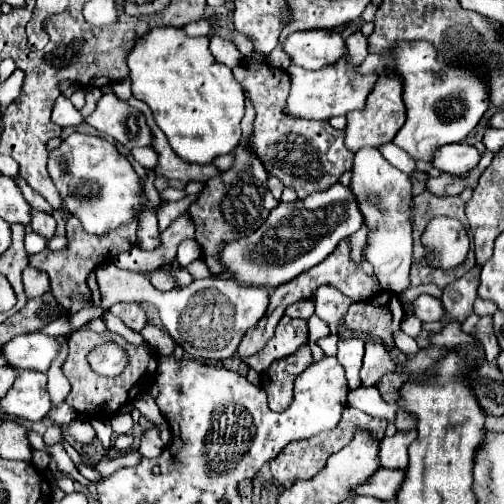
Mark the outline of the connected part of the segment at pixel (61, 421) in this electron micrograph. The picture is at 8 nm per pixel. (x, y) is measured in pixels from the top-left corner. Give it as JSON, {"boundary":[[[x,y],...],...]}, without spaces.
{"boundary":[[[61,403],[49,412],[49,419],[59,425],[68,425],[77,416],[77,412],[67,403]]]}

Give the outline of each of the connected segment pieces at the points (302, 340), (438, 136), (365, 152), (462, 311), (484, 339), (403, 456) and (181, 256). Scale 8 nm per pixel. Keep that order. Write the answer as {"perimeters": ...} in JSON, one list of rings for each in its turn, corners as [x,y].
{"perimeters":[[[[283,317],[277,325],[277,331],[273,335],[273,339],[267,343],[265,351],[261,351],[259,355],[253,355],[251,359],[247,359],[245,363],[249,367],[253,367],[255,371],[265,371],[273,361],[283,359],[293,355],[301,345],[309,343],[309,329],[307,329],[307,321],[303,319],[291,319],[291,317]]],[[[427,41],[399,43],[393,55],[397,73],[405,81],[403,99],[407,107],[407,121],[393,143],[407,151],[413,161],[431,161],[443,145],[463,141],[481,121],[483,113],[489,109],[487,91],[483,91],[483,83],[475,79],[473,71],[439,61],[435,49]]],[[[363,147],[355,153],[351,187],[359,195],[359,209],[363,211],[365,223],[369,225],[367,239],[367,261],[373,265],[375,275],[385,291],[403,293],[409,289],[409,267],[413,237],[409,225],[409,205],[411,205],[411,183],[407,173],[395,169],[385,161],[385,157],[375,147]]],[[[473,267],[467,275],[459,277],[455,283],[449,283],[443,289],[441,301],[447,315],[459,325],[473,313],[473,301],[477,299],[479,287],[479,269]]],[[[471,315],[463,327],[461,327],[467,335],[471,335],[473,339],[477,339],[481,345],[483,345],[483,351],[485,351],[485,359],[489,363],[493,363],[499,355],[499,343],[493,335],[493,323],[491,323],[491,317],[479,317],[479,315]]],[[[397,431],[391,437],[385,437],[379,447],[381,467],[387,469],[405,469],[409,463],[407,449],[417,439],[417,431]]],[[[185,239],[181,245],[179,245],[179,251],[177,251],[177,261],[187,267],[189,263],[201,259],[201,247],[195,239]]]]}

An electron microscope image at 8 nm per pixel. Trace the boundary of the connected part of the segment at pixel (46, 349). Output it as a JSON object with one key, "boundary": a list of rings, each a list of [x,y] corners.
{"boundary":[[[45,333],[17,335],[3,347],[3,357],[15,369],[35,369],[47,373],[51,363],[59,357],[63,343]]]}

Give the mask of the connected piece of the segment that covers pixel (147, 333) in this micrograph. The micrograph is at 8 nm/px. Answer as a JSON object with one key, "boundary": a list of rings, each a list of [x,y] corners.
{"boundary":[[[145,325],[141,335],[155,349],[155,353],[159,353],[159,355],[171,355],[175,351],[175,341],[163,329],[159,329],[159,327]]]}

